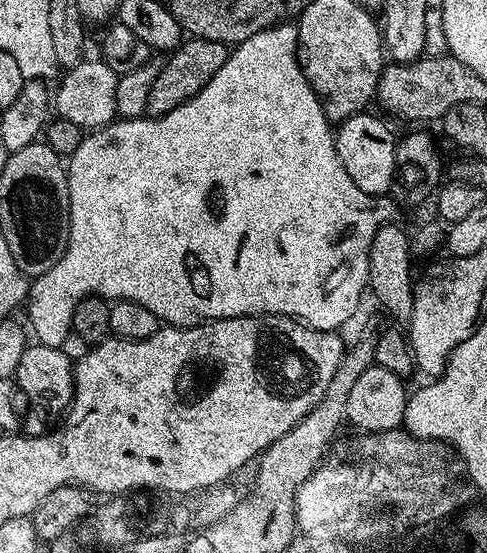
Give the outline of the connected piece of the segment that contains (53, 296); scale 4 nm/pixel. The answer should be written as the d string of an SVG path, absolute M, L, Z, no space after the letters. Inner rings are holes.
M291 21L276 23L274 27L265 29L261 33L253 33L253 37L249 37L249 41L238 44L228 54L225 65L221 65L221 69L217 69L217 73L205 85L205 89L201 89L201 93L197 93L187 103L181 104L177 109L173 109L169 113L158 117L140 117L136 119L120 118L118 121L112 121L106 127L100 127L92 130L81 141L81 145L77 145L77 149L69 157L66 164L67 184L69 185L69 241L67 242L67 252L61 257L61 261L57 261L57 265L53 265L53 269L49 269L45 273L34 276L32 285L25 295L25 304L27 303L27 319L29 331L38 342L49 345L50 347L63 347L66 344L67 335L71 331L71 318L73 317L73 309L79 302L86 299L89 295L97 295L101 299L114 301L116 299L128 299L129 301L137 301L137 305L145 305L145 309L150 309L152 313L157 313L157 317L167 325L177 327L190 327L200 321L210 321L212 319L228 319L229 317L241 317L242 315L290 315L291 318L305 323L307 326L317 329L318 331L338 332L339 327L352 316L354 309L357 307L357 301L361 298L361 293L369 287L371 274L369 273L369 251L373 245L373 239L377 233L377 229L382 227L384 223L392 218L391 207L386 202L386 198L378 195L370 195L365 193L365 189L361 189L353 181L353 177L349 177L349 173L345 173L345 165L341 165L341 157L335 148L336 132L333 130L333 124L323 111L323 103L315 96L315 91L309 85L309 81L305 77L305 73L299 64L299 41L292 41L291 30L296 24Z

